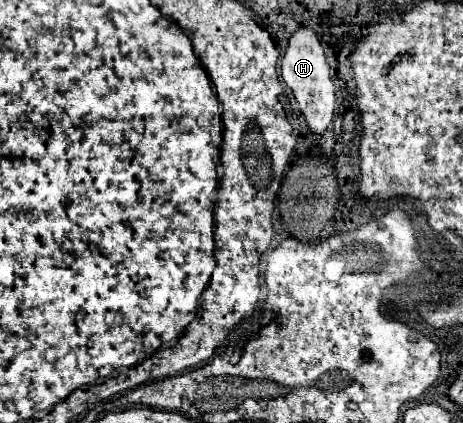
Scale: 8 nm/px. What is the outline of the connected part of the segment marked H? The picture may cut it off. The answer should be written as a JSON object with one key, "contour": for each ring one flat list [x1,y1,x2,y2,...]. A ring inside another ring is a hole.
{"contour":[[298,29,288,37,288,47,280,61,280,75,284,83,292,89,308,129,314,135,324,135,326,127,332,123,336,115,336,97,334,97,334,83,330,79,330,67,326,63,324,49,314,31]]}

